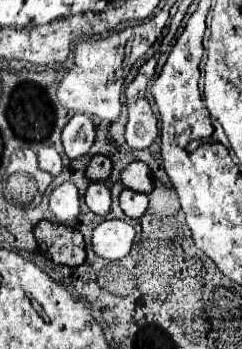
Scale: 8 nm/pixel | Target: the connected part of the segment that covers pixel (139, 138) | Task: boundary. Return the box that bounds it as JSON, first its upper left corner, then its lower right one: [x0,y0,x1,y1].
[125,56,159,150]

